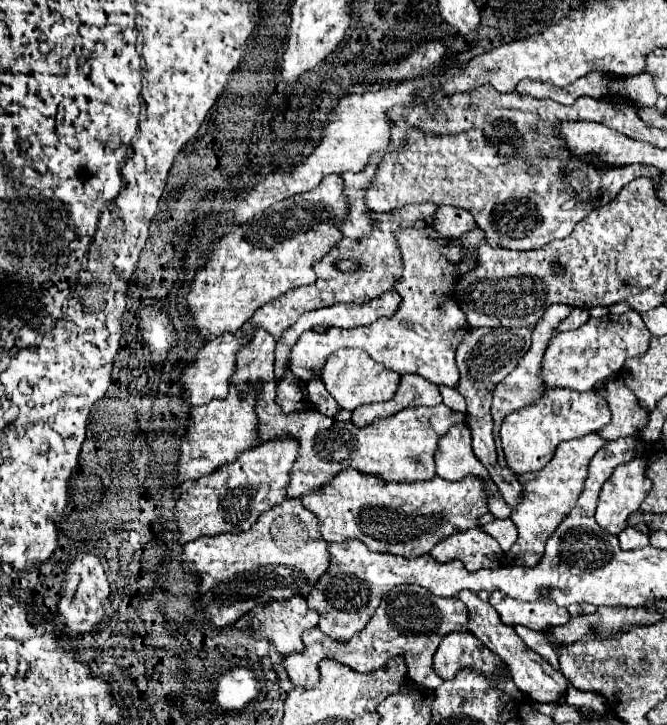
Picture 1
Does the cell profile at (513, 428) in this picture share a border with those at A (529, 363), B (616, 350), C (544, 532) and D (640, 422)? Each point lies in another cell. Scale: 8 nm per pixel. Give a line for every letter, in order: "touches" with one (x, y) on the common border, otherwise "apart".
A: touches (507, 416)
B: touches (570, 388)
C: touches (554, 453)
D: touches (608, 408)

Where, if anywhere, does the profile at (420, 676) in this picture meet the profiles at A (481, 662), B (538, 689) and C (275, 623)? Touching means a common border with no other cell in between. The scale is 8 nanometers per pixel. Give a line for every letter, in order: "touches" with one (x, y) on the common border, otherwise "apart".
A: touches (436, 651)
B: touches (467, 611)
C: touches (302, 640)

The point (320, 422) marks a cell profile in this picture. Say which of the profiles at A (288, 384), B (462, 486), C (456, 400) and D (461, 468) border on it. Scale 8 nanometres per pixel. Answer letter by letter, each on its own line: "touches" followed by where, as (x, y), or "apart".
A: touches (280, 406)
B: touches (367, 473)
C: touches (451, 408)
D: touches (437, 446)

